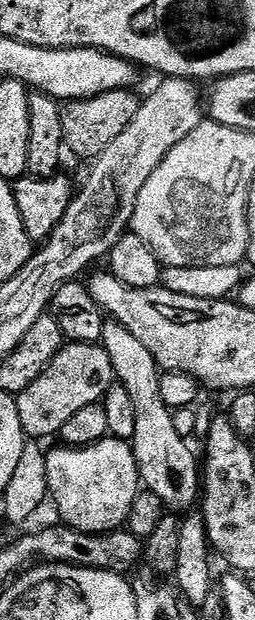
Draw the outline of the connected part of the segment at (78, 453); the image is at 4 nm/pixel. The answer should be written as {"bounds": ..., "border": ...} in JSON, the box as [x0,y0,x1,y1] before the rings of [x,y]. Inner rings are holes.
{"bounds":[46,436,143,534],"border":[[[110,436],[90,446],[60,449],[46,453],[48,497],[57,505],[60,521],[84,534],[122,529],[128,523],[131,504],[143,489],[132,445]]]}

